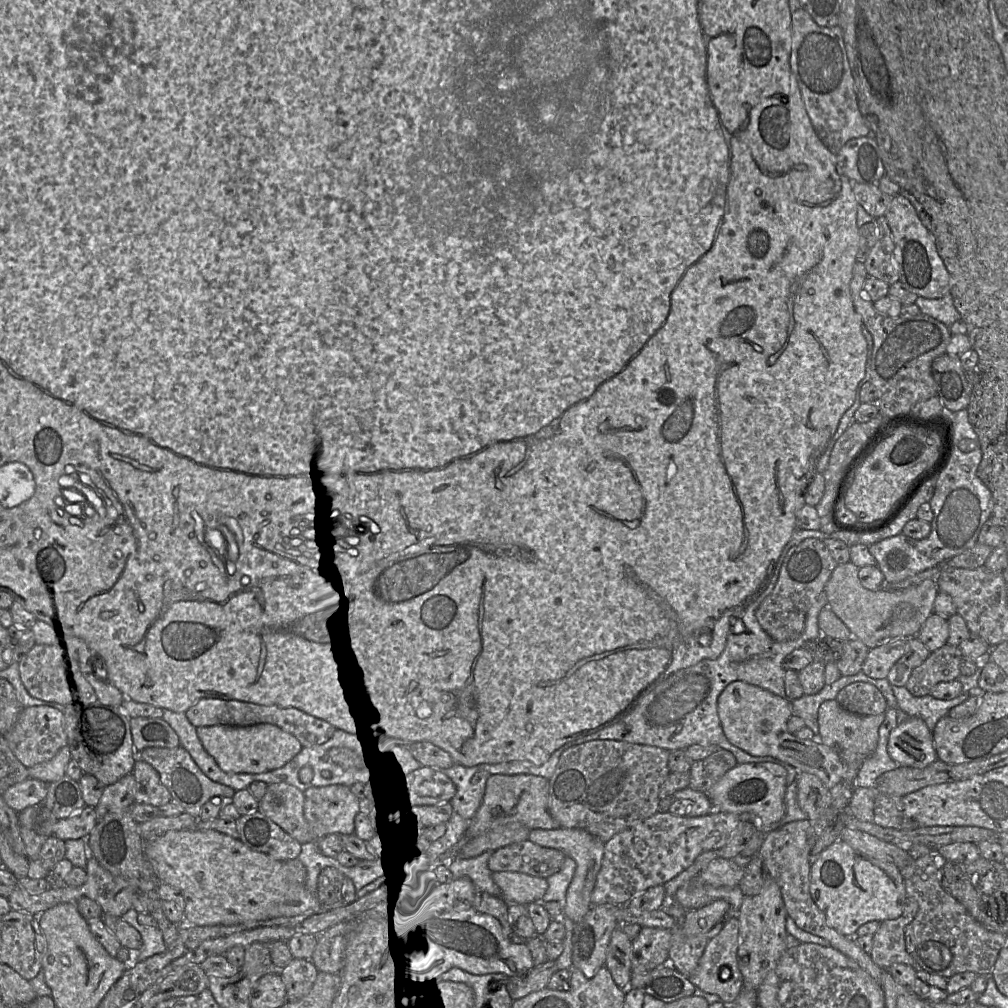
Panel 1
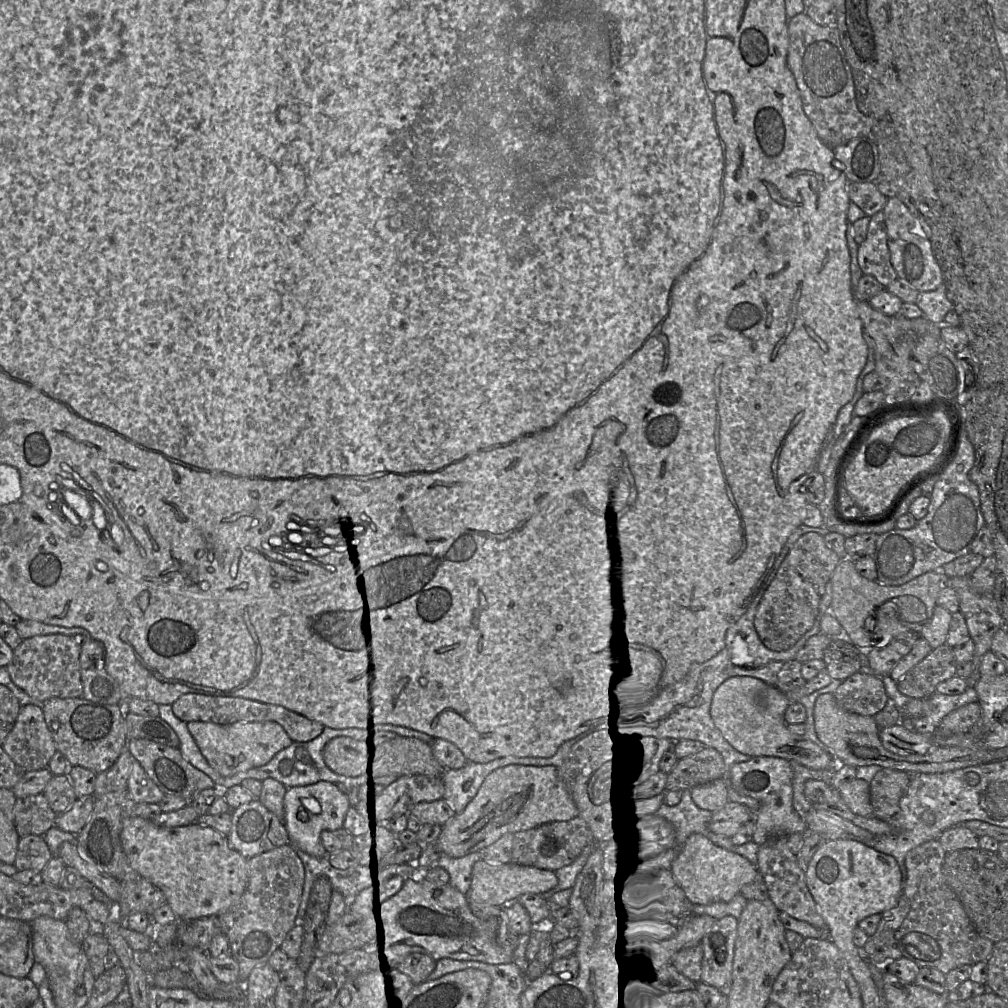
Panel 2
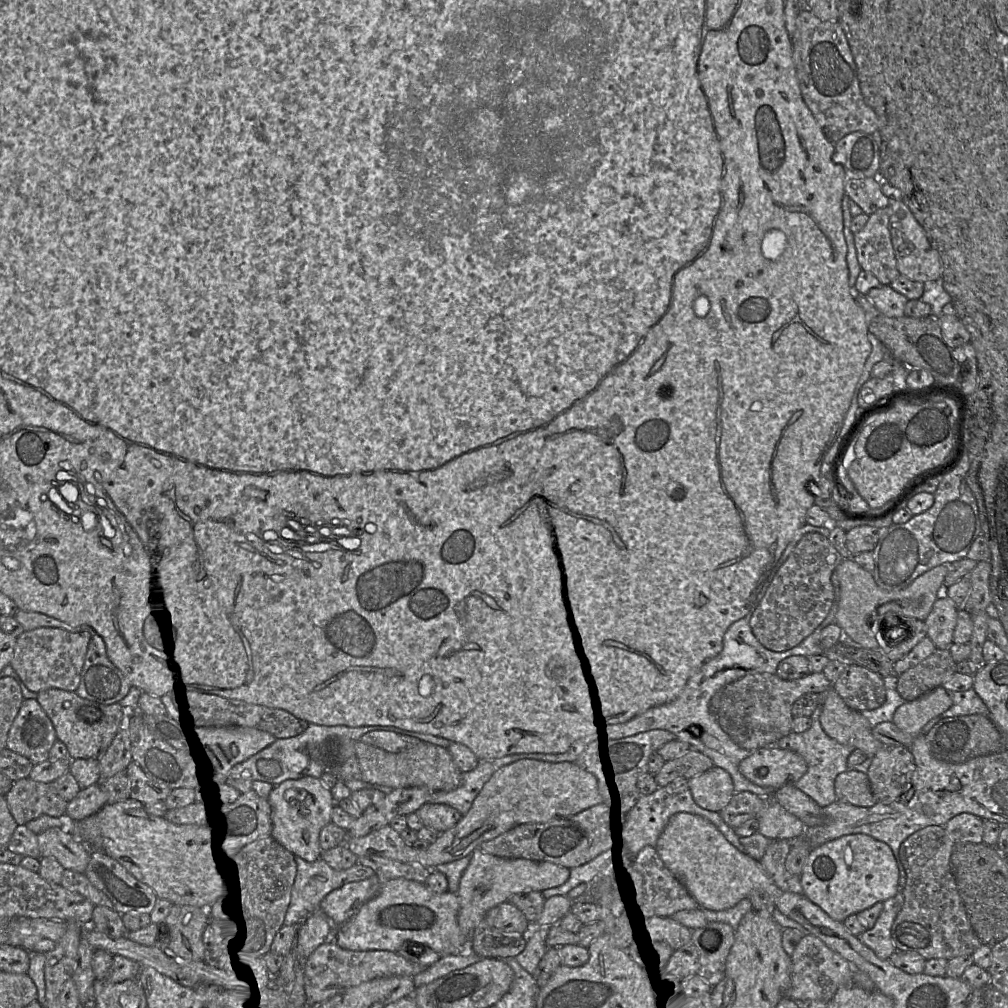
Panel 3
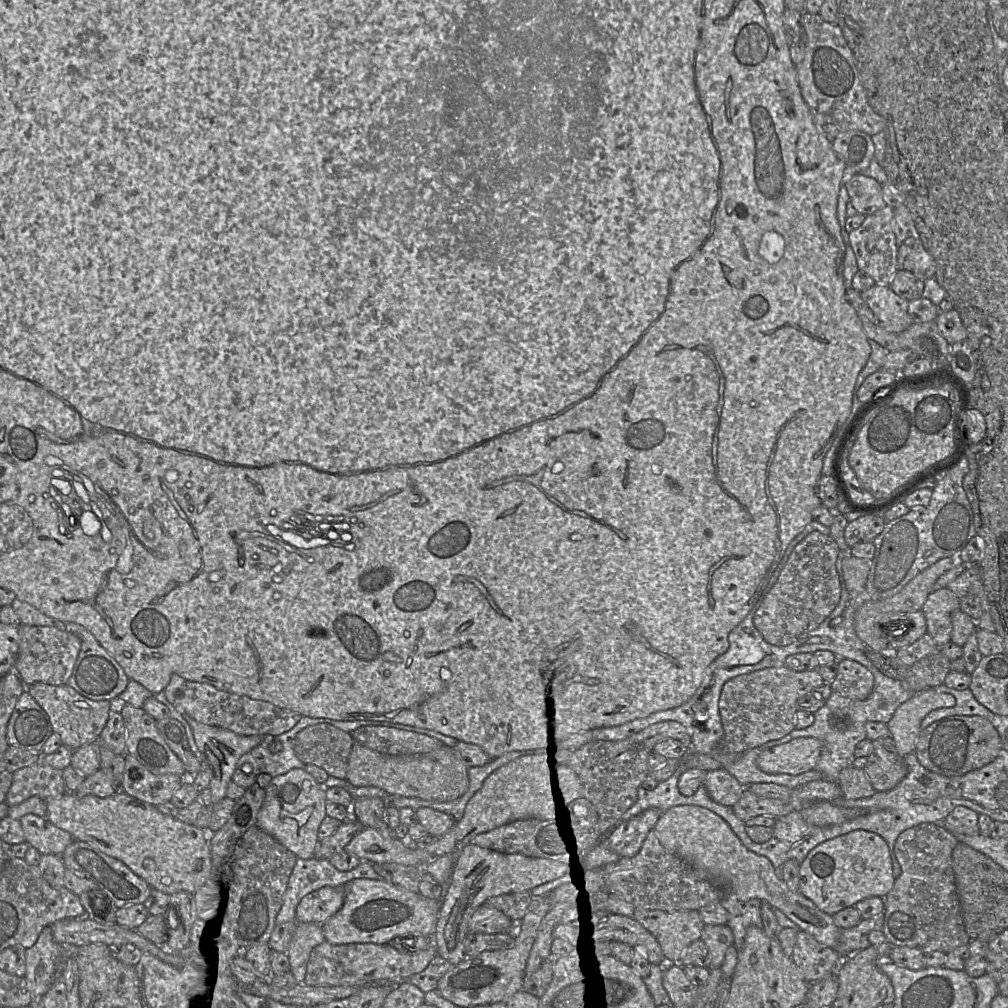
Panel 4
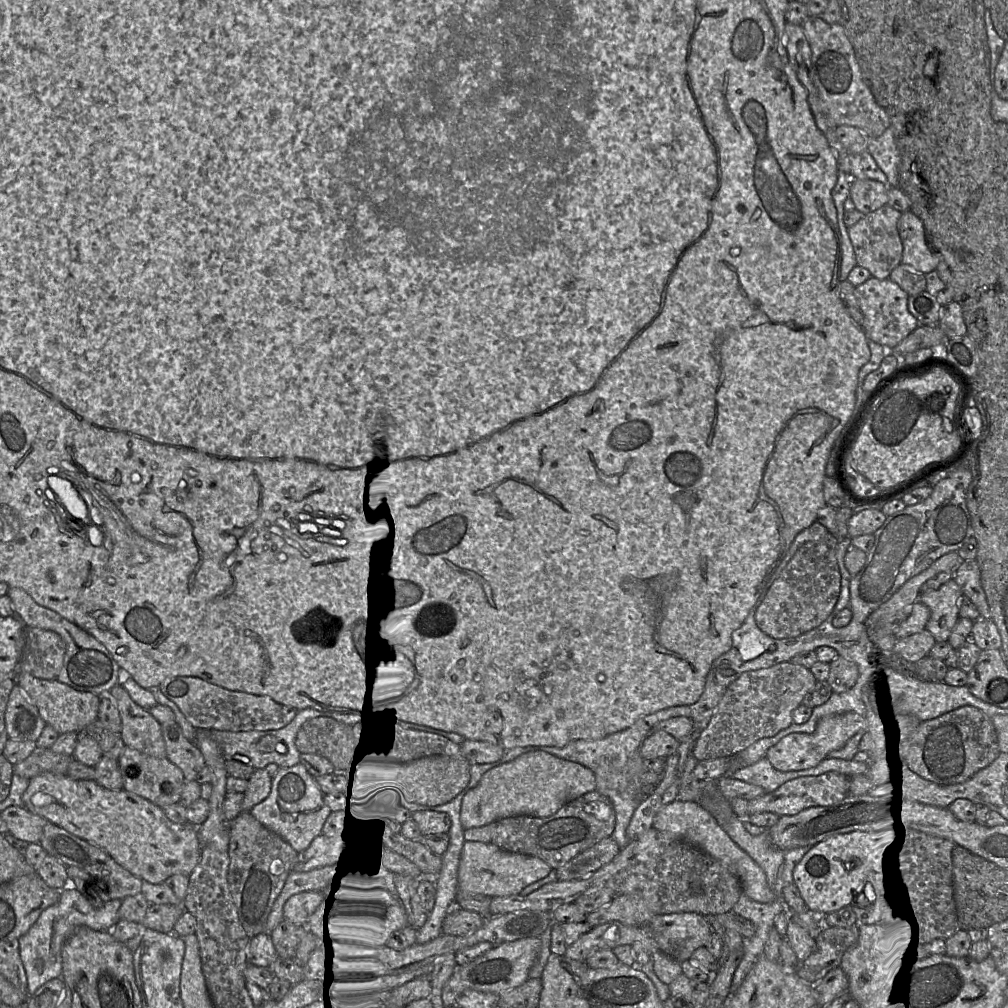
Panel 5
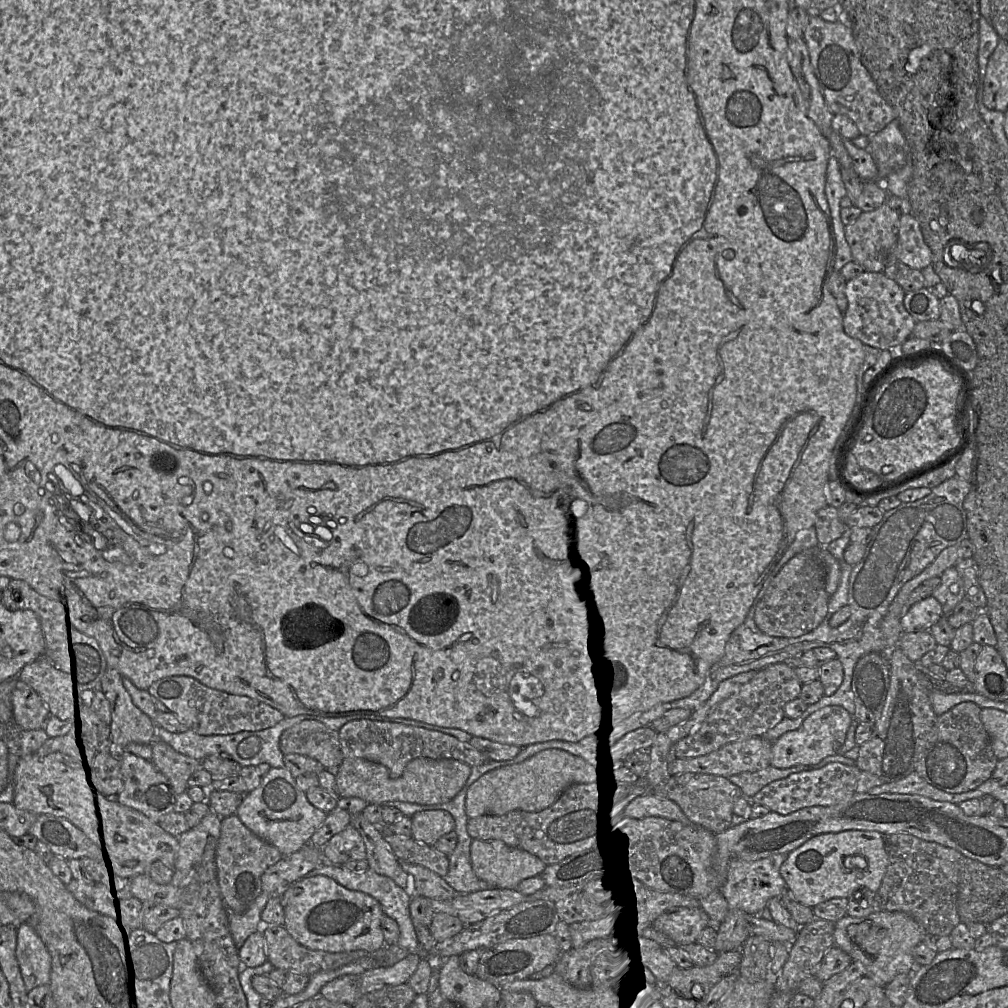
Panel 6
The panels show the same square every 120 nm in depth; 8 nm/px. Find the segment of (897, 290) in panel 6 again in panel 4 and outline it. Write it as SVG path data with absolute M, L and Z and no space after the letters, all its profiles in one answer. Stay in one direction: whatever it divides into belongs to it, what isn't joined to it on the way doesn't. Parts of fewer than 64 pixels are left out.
M875 284L860 294L887 331L899 333L914 323L908 314L909 301L898 296L889 286Z

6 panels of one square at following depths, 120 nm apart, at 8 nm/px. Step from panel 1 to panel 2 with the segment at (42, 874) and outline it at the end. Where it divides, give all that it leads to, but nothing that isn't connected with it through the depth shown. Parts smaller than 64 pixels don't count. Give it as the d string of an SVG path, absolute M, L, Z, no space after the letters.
M25 835L19 839L14 866L18 871L40 872L51 857L51 851L43 835Z

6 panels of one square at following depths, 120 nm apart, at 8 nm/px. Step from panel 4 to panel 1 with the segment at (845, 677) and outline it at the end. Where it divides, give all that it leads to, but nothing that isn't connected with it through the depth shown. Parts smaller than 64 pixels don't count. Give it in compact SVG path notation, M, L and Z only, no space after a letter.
M854 682L844 687L836 700L845 710L861 716L884 714L888 709L886 698L873 684Z

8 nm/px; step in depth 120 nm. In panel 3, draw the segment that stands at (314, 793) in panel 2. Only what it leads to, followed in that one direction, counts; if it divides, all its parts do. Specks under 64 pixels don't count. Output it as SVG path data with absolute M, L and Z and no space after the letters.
M313 776L286 780L274 787L268 801L272 810L271 836L295 856L308 862L321 858L323 851L319 835L322 828L332 822L332 810L336 804L331 790L323 781Z

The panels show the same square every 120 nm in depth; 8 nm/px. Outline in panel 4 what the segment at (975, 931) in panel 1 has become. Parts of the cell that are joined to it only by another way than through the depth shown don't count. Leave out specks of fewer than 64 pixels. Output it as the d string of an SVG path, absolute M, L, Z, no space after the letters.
M924 823L903 831L897 837L894 853L901 866L901 875L895 879L892 890L883 897L882 933L892 946L915 948L923 954L933 951L947 954L971 941L965 930L952 865L952 853L957 843L957 836L947 830L943 823Z

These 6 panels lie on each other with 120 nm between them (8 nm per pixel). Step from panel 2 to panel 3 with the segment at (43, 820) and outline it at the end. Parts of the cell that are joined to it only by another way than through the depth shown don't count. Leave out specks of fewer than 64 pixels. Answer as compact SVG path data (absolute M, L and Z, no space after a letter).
M30 777L13 782L10 790L5 795L5 799L18 825L26 825L41 815L61 817L66 814L68 803L58 794L53 783L34 781Z

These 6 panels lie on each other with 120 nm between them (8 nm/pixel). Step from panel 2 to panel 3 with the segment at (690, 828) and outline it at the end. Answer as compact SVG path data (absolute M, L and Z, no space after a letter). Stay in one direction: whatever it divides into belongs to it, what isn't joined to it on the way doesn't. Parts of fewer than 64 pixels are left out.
M670 786L659 787L658 790L652 794L643 796L641 805L629 818L629 831L624 835L624 840L631 842L631 846L639 849L639 852L643 853L644 859L645 853L656 847L658 838L666 826L669 818L680 812L703 816L713 823L733 846L735 846L740 852L746 854L740 838L735 833L735 829L731 828L723 821L719 812L713 812L701 808L693 799L693 795L690 790L683 793L674 793Z

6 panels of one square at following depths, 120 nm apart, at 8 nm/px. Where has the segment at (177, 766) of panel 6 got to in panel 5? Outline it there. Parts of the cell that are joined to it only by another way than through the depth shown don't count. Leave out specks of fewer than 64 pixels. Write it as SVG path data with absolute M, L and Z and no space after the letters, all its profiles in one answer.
M177 722L162 725L162 732L166 745L166 758L182 770L185 781L195 780L198 773L206 766L199 748L184 736Z

